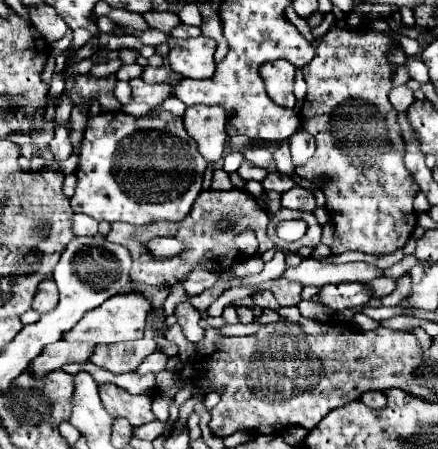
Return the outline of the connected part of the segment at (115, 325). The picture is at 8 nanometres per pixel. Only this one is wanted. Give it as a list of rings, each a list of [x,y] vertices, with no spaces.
[[[136,293],[116,295],[116,299],[108,299],[108,303],[102,303],[96,307],[96,311],[88,311],[80,323],[68,335],[64,335],[64,341],[88,341],[88,343],[122,343],[122,341],[134,341],[142,339],[142,331],[146,325],[146,313],[150,311],[150,303]]]

